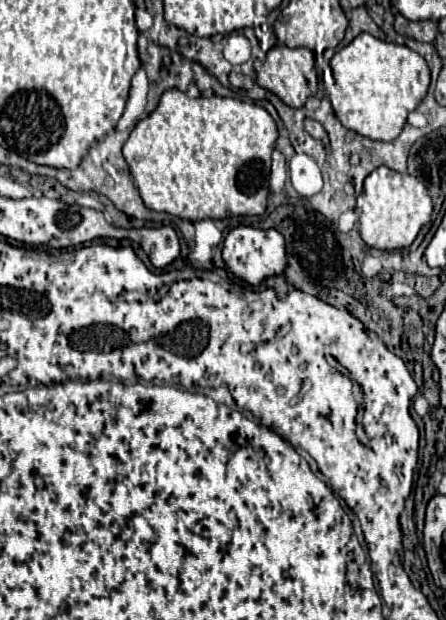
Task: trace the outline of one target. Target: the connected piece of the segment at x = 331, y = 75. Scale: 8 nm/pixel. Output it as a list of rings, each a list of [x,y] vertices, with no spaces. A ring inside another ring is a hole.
[[[360,33],[330,59],[328,68],[323,69],[322,81],[334,114],[346,129],[374,141],[392,141],[400,135],[408,113],[426,97],[430,69],[426,59],[410,47]]]

